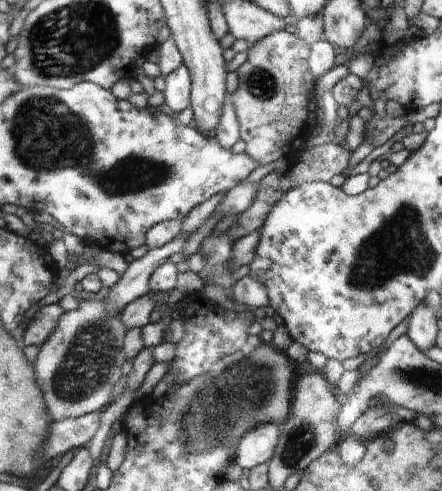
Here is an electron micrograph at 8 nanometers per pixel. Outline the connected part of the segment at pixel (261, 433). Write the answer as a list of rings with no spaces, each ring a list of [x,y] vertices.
[[[261,422],[245,438],[241,438],[237,450],[235,450],[235,462],[241,468],[251,470],[257,464],[267,463],[275,454],[279,436],[277,422]]]

